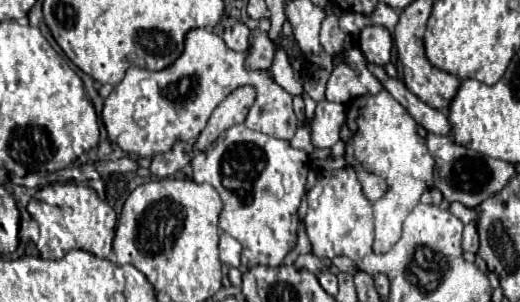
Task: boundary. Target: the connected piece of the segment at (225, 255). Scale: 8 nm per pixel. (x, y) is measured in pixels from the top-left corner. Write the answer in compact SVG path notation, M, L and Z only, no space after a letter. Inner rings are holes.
M221 233L221 239L219 239L219 259L225 265L229 265L229 267L239 267L239 255L241 255L239 241L235 241L227 233Z

